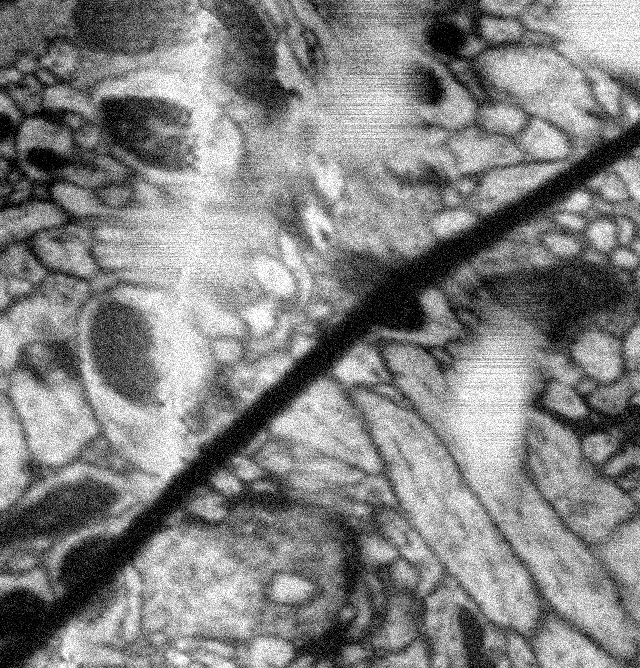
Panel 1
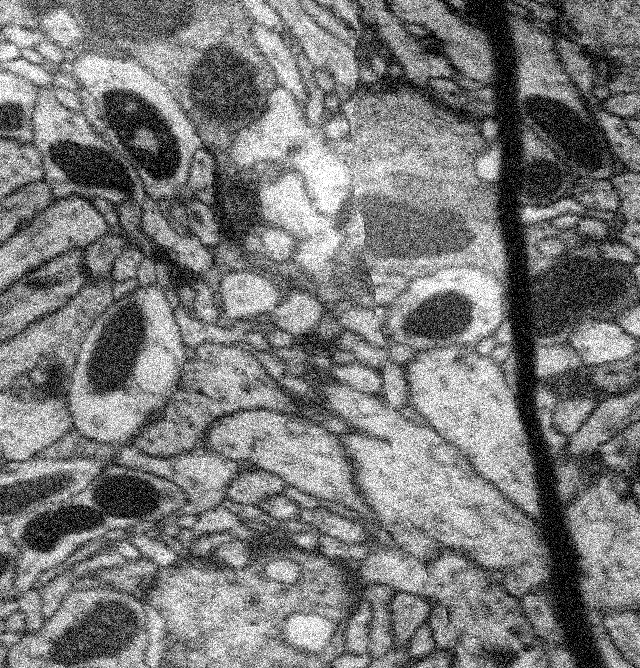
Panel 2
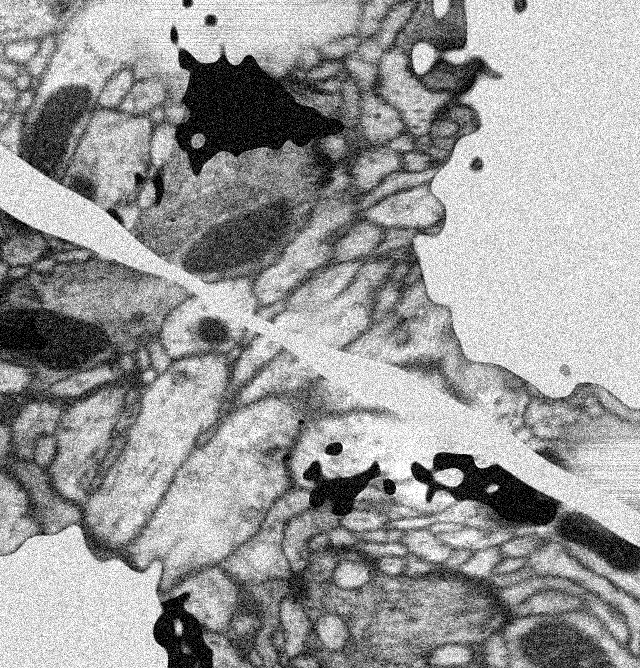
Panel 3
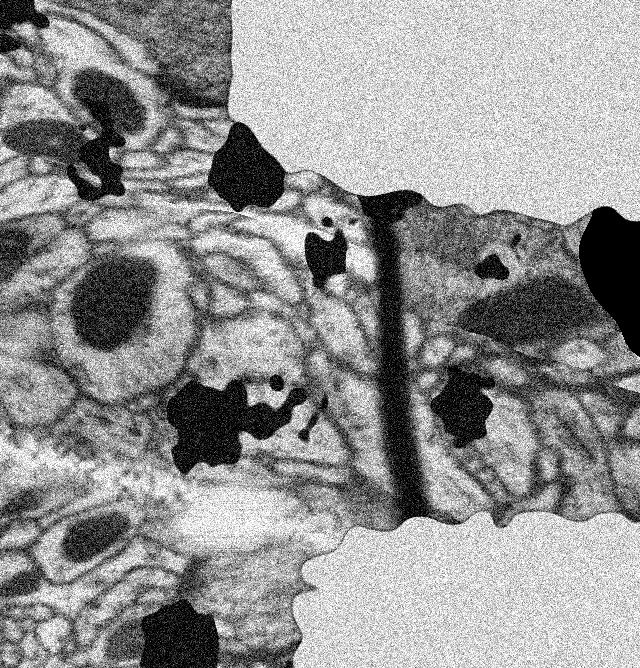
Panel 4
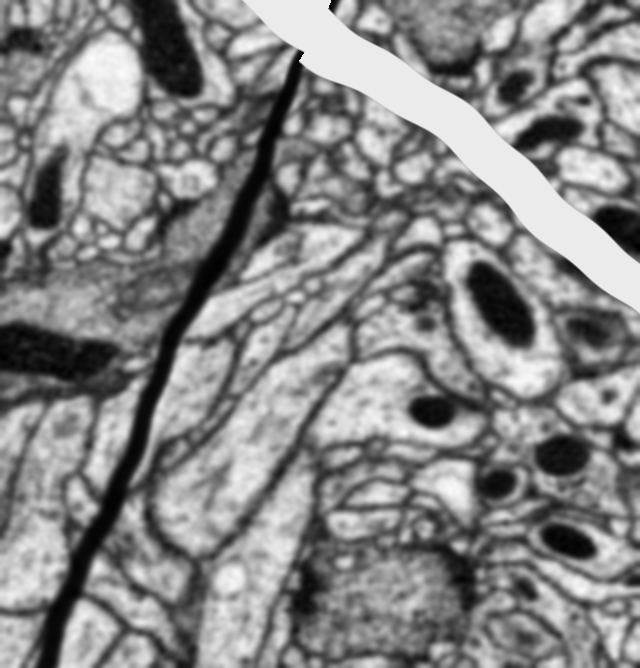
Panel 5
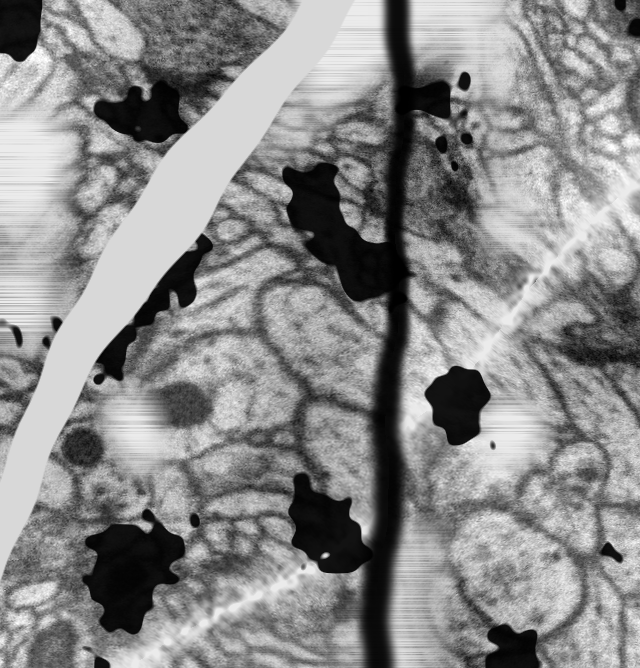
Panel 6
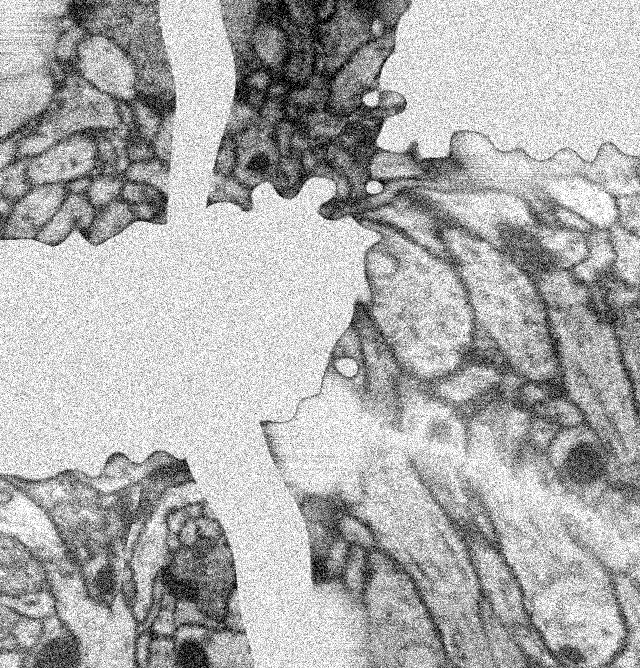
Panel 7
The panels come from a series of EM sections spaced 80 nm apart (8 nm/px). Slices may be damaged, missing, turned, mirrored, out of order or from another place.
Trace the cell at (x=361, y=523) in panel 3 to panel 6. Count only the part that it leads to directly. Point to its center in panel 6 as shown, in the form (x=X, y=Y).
(x=248, y=502)

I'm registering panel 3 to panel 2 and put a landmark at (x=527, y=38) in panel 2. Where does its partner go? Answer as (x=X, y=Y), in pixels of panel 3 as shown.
(x=84, y=23)

